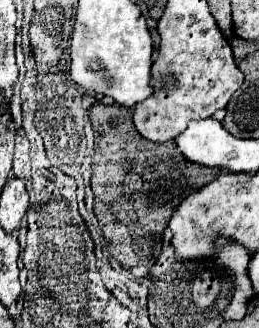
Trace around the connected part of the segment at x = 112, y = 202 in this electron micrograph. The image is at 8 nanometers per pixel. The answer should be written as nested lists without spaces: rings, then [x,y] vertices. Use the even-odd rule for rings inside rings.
[[[96,102],[88,110],[88,118],[94,128],[90,186],[94,192],[94,214],[102,228],[106,250],[132,276],[144,278],[160,254],[164,230],[176,206],[198,188],[204,188],[222,170],[190,164],[174,142],[154,144],[142,138],[134,128],[132,108]],[[140,184],[146,184],[146,190]]]

